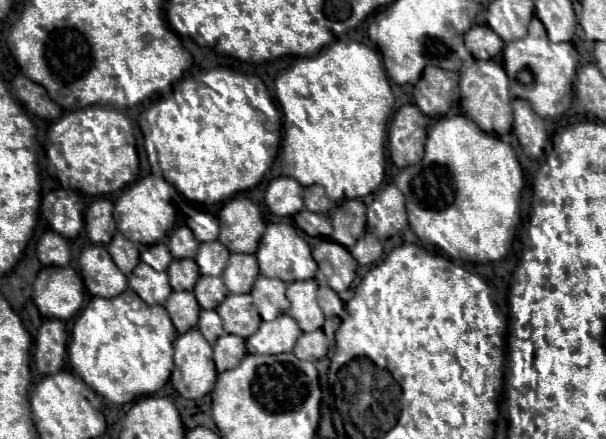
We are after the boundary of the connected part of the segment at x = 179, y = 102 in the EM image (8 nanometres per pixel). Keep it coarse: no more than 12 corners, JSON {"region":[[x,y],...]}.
{"region":[[223,67],[146,106],[148,161],[189,201],[255,187],[281,113]]}

